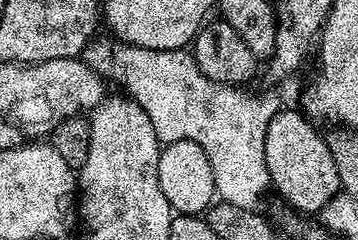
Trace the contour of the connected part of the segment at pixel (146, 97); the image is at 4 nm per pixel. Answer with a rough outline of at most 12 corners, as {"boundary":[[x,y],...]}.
{"boundary":[[119,43],[111,71],[160,144],[201,145],[218,198],[271,187],[271,91],[209,81],[194,54]]}

